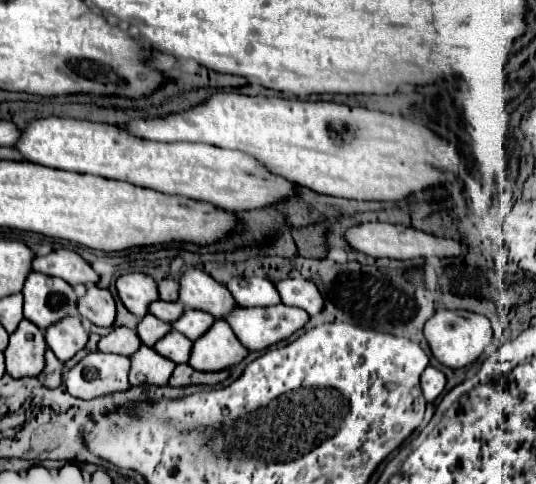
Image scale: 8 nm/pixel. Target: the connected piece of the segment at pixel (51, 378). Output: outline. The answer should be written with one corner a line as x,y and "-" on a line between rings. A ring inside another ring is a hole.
51,349
45,353
45,361
47,361
47,365
45,365
45,369
41,371
41,375
39,375
37,379
39,379
45,387
49,387
49,389
55,389
55,387
63,385
65,363
59,361

